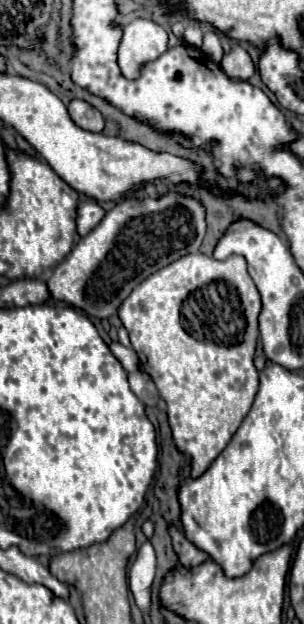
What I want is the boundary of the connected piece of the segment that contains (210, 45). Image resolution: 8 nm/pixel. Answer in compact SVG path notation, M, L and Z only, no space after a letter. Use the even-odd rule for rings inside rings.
M206 33L206 35L204 35L204 45L202 45L200 49L202 49L208 57L212 57L212 61L216 61L216 63L220 65L224 51L220 49L220 39L218 39L216 33Z

